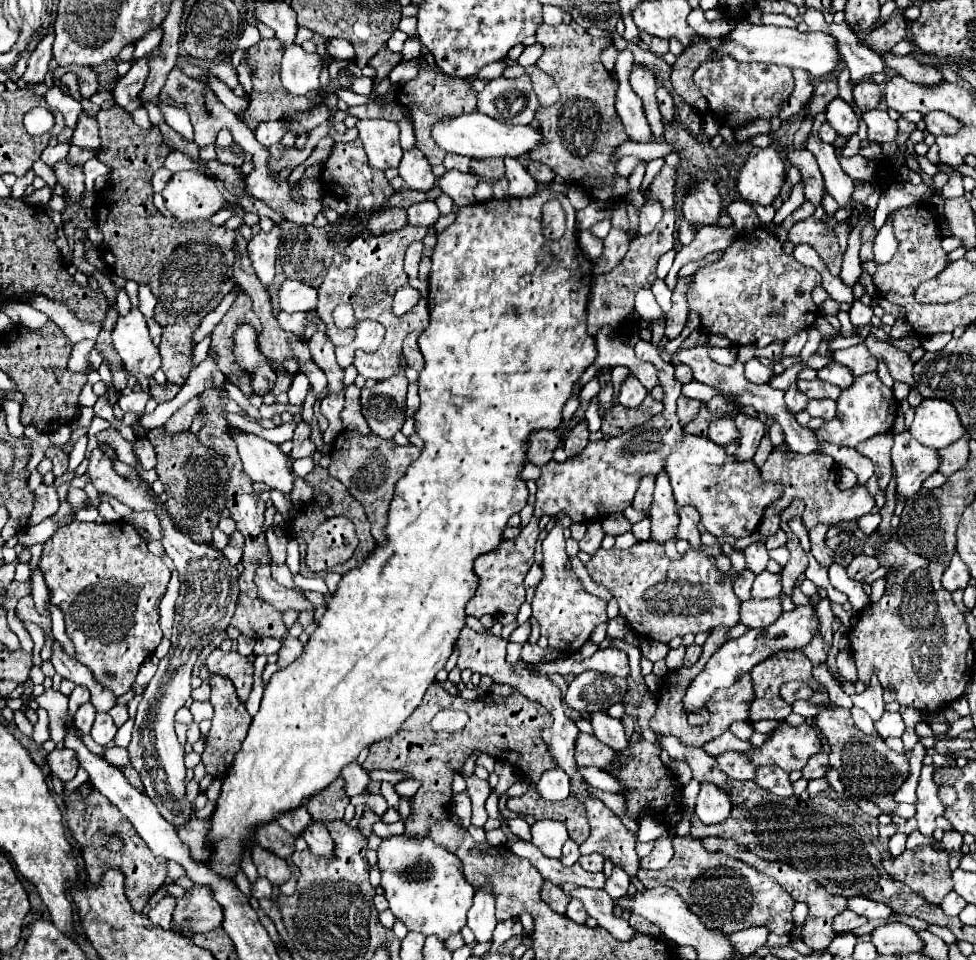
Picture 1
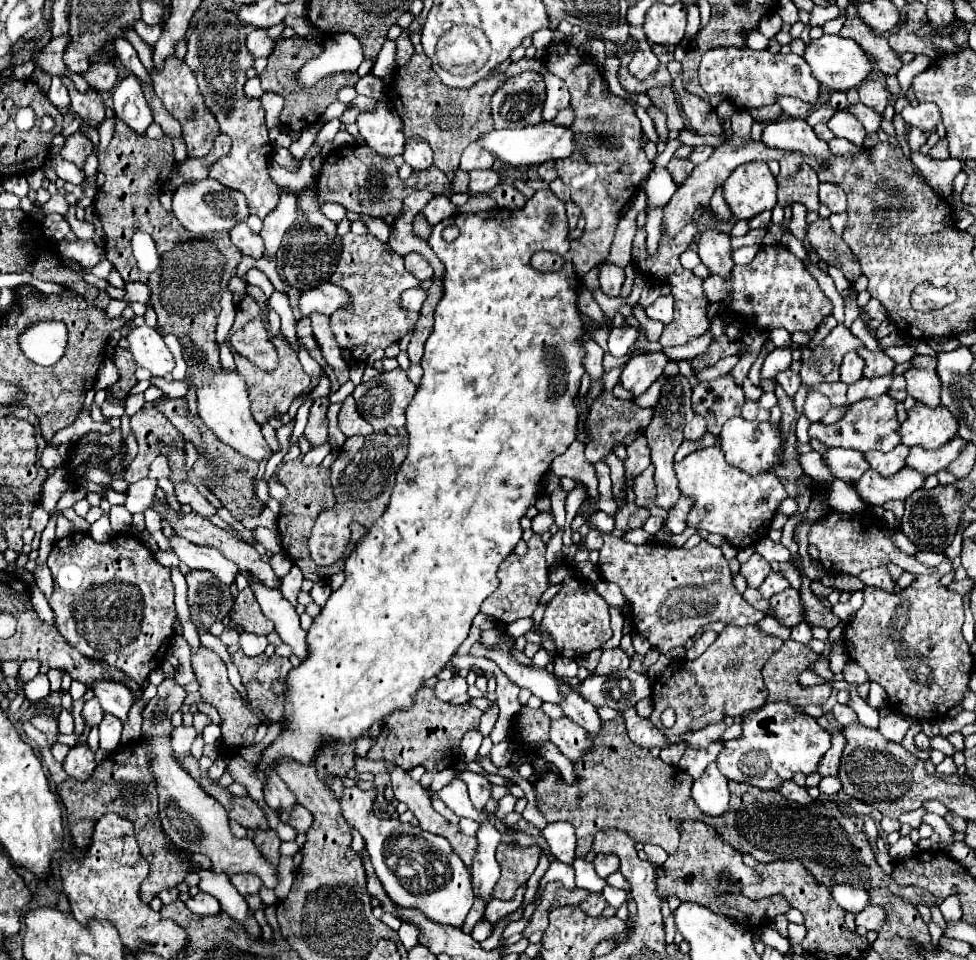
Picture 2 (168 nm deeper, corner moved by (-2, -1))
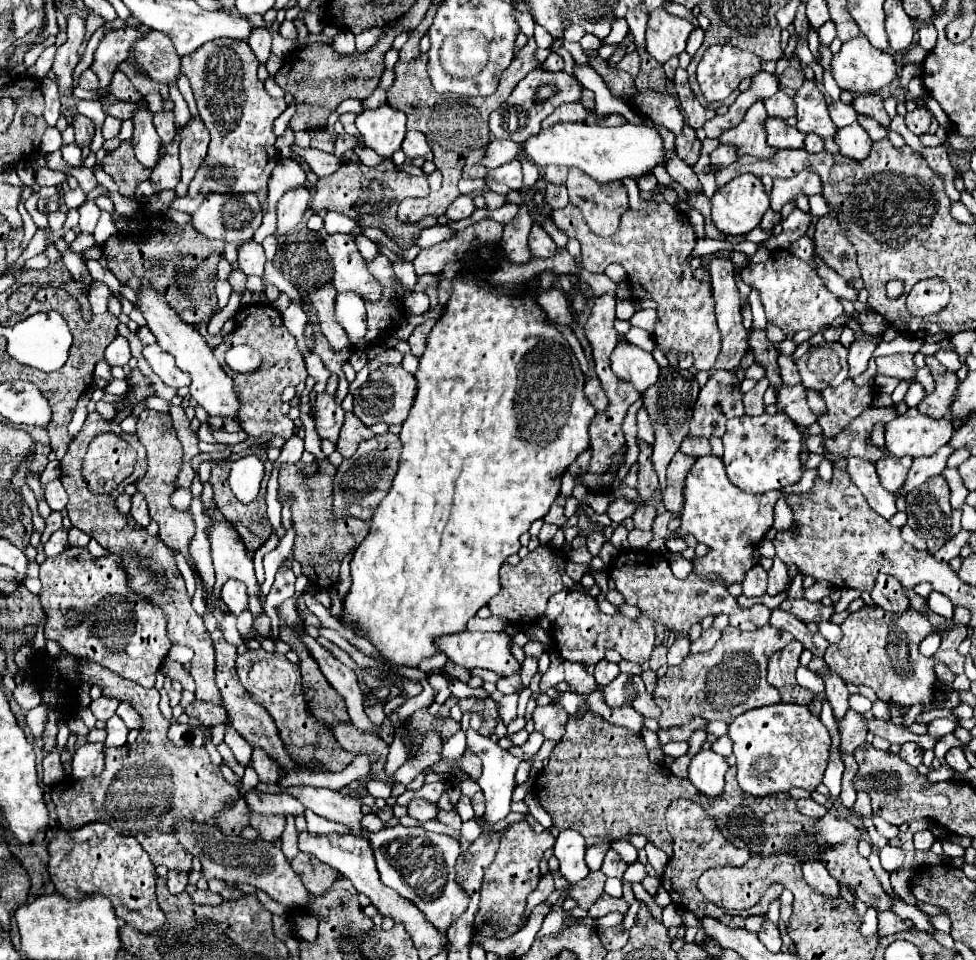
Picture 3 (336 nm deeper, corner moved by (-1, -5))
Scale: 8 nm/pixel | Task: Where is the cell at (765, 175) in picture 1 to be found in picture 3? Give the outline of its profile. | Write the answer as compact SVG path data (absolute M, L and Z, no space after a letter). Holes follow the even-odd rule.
M744 173L720 187L712 197L712 221L724 235L746 235L754 227L758 227L762 215L770 209L770 197L766 193L760 177Z

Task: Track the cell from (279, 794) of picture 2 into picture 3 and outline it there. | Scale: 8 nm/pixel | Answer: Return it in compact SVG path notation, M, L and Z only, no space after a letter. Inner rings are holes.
M254 749L252 761L254 761L254 769L256 769L262 783L278 783L280 781L282 771L276 767L276 763L264 751Z

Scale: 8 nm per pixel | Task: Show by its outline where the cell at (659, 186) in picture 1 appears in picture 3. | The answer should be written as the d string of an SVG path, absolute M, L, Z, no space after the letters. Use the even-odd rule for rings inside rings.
M684 125L684 131L676 137L676 153L686 161L692 163L700 157L700 141L696 139L696 133L690 125Z

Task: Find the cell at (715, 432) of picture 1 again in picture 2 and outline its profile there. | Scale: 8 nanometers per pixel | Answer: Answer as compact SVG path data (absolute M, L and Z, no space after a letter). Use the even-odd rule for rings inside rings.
M733 417L723 425L721 431L721 449L725 451L727 463L737 467L739 471L745 471L751 477L759 473L771 473L783 463L781 443L781 425L771 425L769 421L747 421L743 417Z

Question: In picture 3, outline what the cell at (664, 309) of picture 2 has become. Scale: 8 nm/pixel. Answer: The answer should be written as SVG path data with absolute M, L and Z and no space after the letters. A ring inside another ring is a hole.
M642 309L642 311L636 311L630 319L630 325L632 327L640 327L648 333L654 333L654 327L656 327L656 321L658 321L658 311L656 309Z

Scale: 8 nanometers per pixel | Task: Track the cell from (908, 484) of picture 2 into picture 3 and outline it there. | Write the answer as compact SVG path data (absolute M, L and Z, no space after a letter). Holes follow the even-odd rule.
M946 445L946 447L942 447L940 451L936 451L936 453L930 455L930 457L918 457L918 459L914 459L914 463L912 463L912 467L910 467L910 471L908 471L908 477L906 477L906 481L904 481L904 485L902 485L902 491L898 491L898 493L894 493L894 495L896 495L896 497L906 497L912 489L920 487L920 485L926 483L930 477L940 475L940 473L944 471L946 459L948 459L948 455L950 455L952 451L954 451L954 449Z

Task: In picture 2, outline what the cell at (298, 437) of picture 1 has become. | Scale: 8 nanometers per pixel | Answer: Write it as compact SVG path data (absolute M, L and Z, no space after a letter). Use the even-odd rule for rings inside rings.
M319 397L313 401L311 413L309 413L309 423L305 429L305 437L309 439L309 443L313 447L327 443L329 433L327 433L327 407L329 407L329 399L327 397Z

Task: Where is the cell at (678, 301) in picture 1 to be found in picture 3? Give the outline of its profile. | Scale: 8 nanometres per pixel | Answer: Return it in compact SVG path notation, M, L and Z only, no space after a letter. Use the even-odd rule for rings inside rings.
M660 203L650 215L638 211L626 211L618 231L610 239L598 239L582 219L578 207L568 205L552 211L552 219L570 237L582 245L582 267L592 273L604 273L604 261L616 261L628 273L632 295L636 299L654 299L658 303L658 323L654 341L662 353L674 351L676 355L690 353L696 369L710 369L720 351L720 331L716 327L714 299L710 285L696 281L692 269L686 265L686 257L692 255L696 235L684 213L670 203Z

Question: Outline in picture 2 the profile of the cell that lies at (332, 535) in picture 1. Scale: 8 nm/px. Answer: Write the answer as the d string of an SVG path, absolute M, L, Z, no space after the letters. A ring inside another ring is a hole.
M373 433L367 437L349 437L339 451L337 459L331 465L331 485L335 487L337 505L333 509L321 511L315 527L309 537L311 557L317 565L333 565L339 557L345 555L347 543L351 537L349 523L357 521L363 527L371 527L375 519L383 515L389 503L389 495L395 487L395 475L401 469L401 463L407 455L407 439L405 437L391 437L387 433ZM363 473L375 473L375 479L363 479Z

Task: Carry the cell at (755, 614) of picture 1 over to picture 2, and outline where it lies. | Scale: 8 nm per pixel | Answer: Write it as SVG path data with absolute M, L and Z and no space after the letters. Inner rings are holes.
M789 587L787 591L781 591L779 595L773 595L769 601L771 601L773 615L783 625L795 627L797 623L805 621L805 611L803 611L803 605L801 605L801 599L799 599L799 591Z

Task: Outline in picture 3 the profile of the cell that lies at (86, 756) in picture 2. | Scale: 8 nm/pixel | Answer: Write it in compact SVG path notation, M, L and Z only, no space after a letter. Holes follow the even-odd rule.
M86 743L76 749L72 777L86 779L92 775L100 775L104 767L104 745L102 743Z

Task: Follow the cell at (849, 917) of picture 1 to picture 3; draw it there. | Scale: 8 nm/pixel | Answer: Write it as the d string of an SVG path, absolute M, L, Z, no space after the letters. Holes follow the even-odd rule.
M878 911L878 935L892 935L908 929L908 921L900 919L892 911Z

